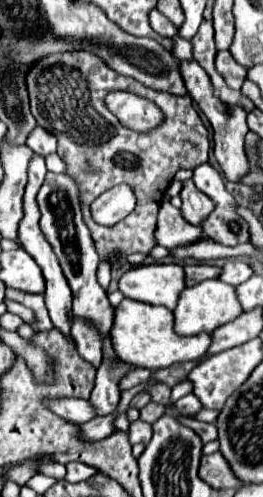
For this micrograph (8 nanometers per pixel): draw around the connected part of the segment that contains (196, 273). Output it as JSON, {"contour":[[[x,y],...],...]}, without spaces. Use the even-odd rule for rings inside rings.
{"contour":[[[188,265],[184,267],[186,271],[186,285],[198,285],[206,279],[218,279],[222,275],[222,267],[216,265]]]}

